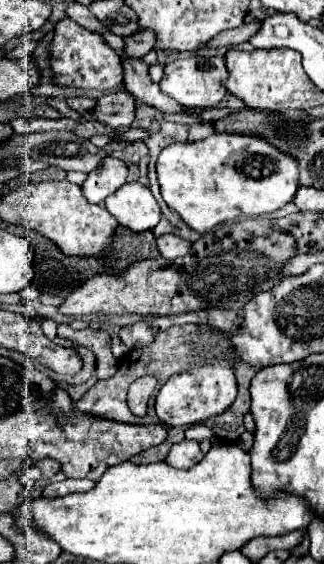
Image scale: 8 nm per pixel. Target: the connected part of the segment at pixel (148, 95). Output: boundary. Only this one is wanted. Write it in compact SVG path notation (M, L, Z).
M128 60L124 64L124 84L134 94L136 100L146 102L148 106L160 110L162 114L184 114L184 106L176 104L170 96L160 92L160 86L150 80L148 66L142 60Z

